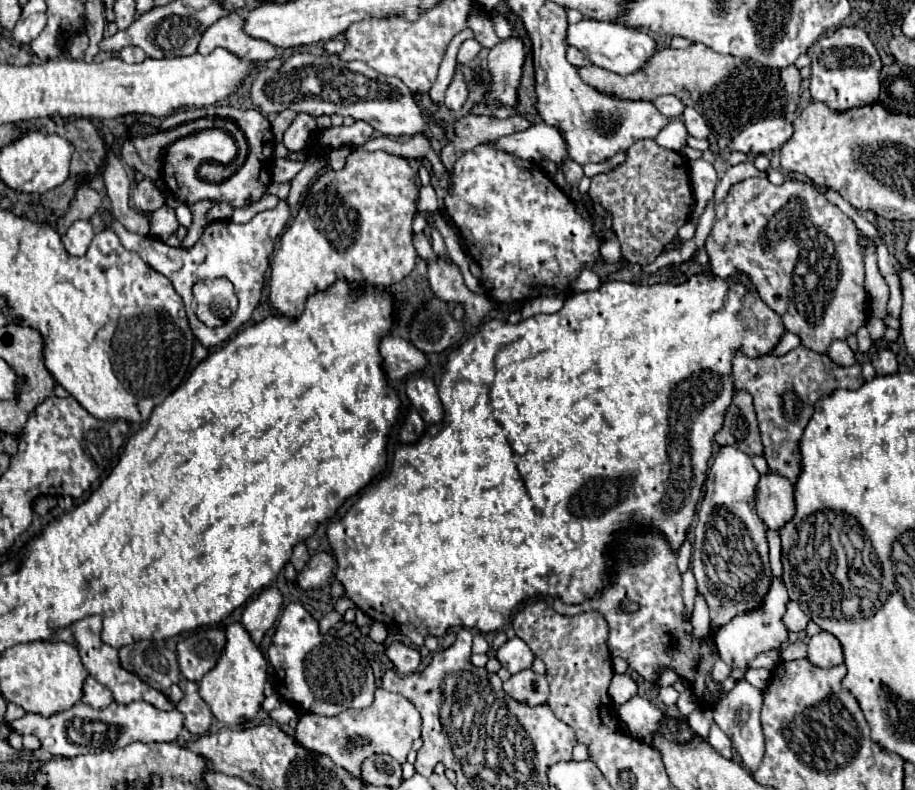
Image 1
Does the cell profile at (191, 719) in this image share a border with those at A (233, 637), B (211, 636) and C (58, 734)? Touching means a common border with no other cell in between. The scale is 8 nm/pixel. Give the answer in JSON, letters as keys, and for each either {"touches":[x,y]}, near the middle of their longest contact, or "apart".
{"A":{"touches":[205,702]},"B":{"touches":[189,679]},"C":{"touches":[183,716]}}

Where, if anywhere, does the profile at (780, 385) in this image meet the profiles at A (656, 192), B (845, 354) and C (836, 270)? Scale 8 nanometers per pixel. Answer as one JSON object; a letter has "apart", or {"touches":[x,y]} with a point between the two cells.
{"A":"apart","B":{"touches":[837,362]},"C":{"touches":[813,349]}}

